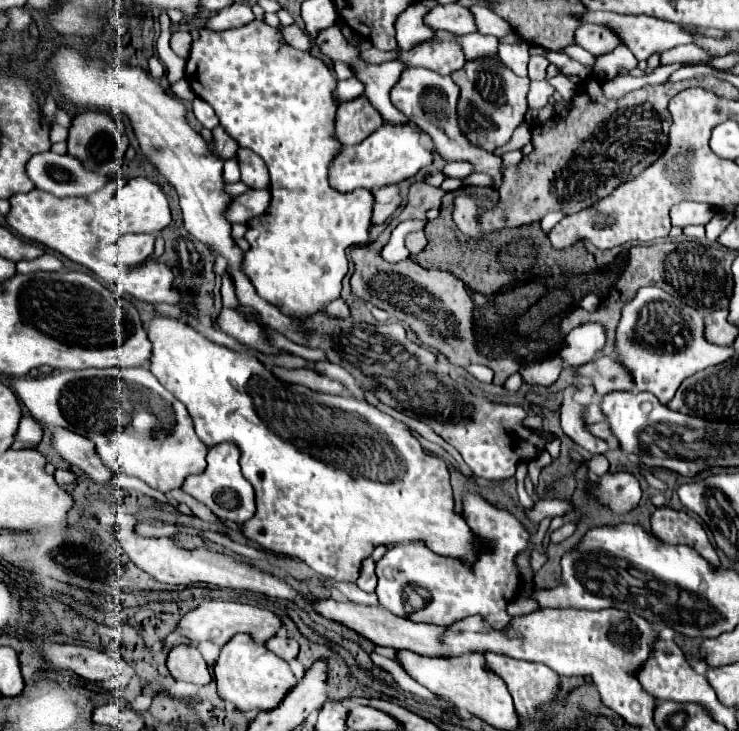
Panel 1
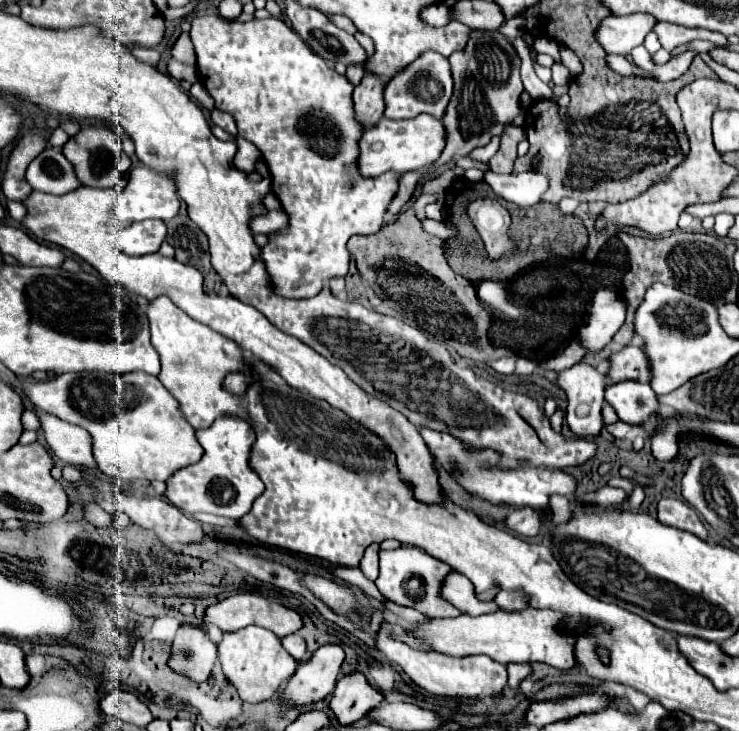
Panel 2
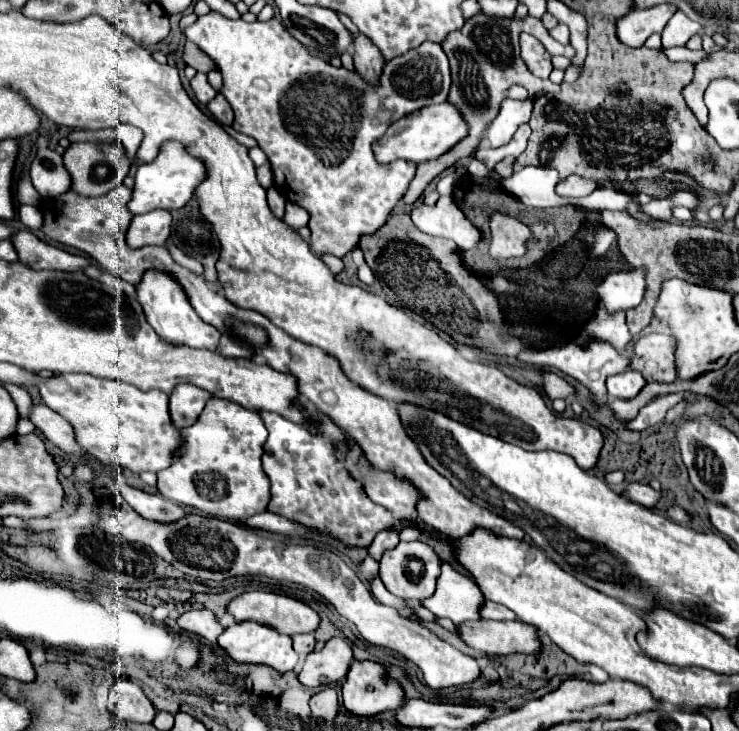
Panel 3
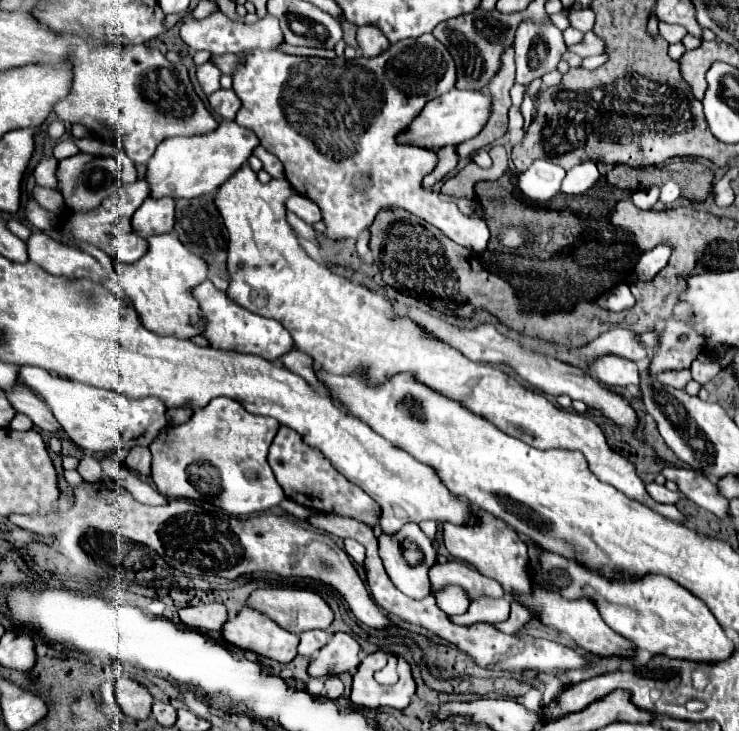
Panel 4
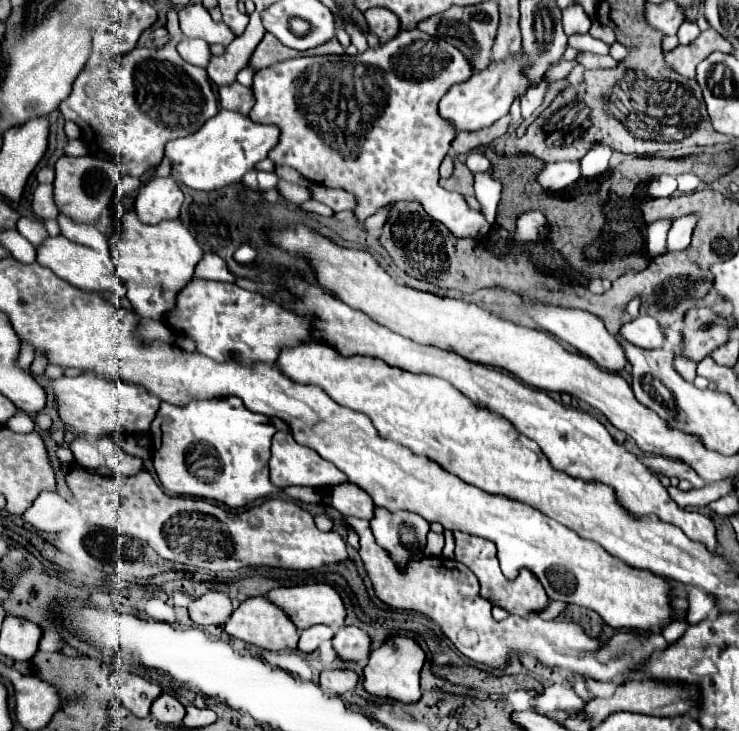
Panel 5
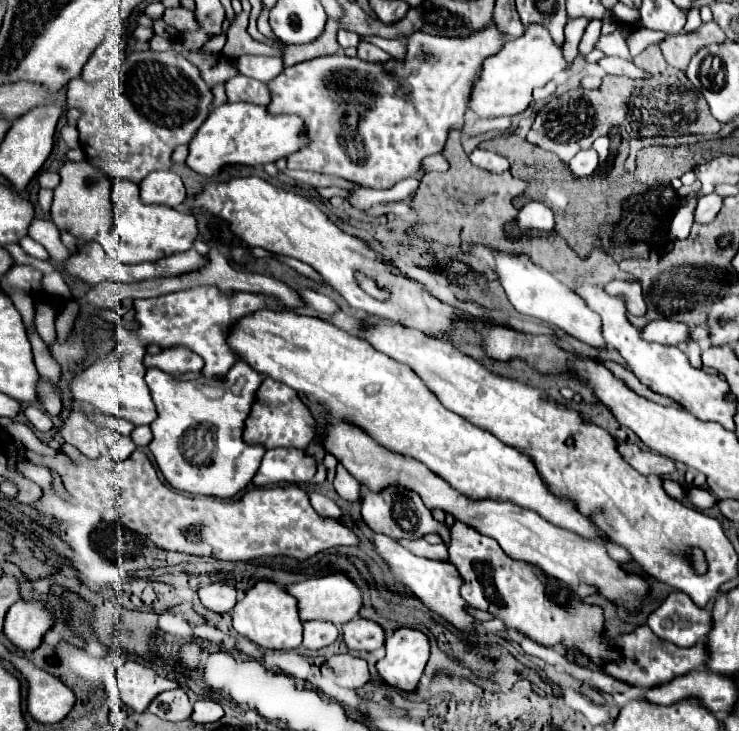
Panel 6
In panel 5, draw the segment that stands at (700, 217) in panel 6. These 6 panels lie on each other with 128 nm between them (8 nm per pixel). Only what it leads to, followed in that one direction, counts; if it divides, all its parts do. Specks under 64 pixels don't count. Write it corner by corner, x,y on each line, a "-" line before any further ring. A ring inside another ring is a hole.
686,214
674,220
670,232
668,232
668,248
666,252
674,252
674,250
684,250
690,244
690,236
692,230
698,224
698,216
694,214

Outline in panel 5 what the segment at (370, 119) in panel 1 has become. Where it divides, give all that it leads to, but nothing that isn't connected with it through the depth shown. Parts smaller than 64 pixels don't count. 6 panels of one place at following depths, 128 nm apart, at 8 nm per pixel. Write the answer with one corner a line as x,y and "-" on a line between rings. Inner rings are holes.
372,8
364,12
364,16
368,20
370,32
380,36
380,42
394,38
400,30
400,20
396,20
396,14
388,12
388,8

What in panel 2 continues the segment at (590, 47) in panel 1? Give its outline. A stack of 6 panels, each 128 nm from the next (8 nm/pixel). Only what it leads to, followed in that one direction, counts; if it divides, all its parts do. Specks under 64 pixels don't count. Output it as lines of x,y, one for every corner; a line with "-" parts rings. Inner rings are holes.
648,14
610,16
596,30
596,38
608,54
630,54
654,30
658,20

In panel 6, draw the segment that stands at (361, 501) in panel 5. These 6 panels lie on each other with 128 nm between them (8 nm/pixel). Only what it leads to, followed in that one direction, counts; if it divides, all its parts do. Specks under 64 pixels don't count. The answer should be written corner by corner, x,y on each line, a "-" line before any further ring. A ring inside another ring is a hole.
339,462
336,466
336,478
334,478
334,488
336,492
344,498
344,500
350,500
350,502
356,502
358,496
360,496
360,484
358,480
342,468
342,464

